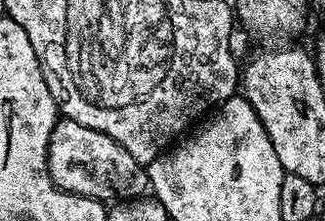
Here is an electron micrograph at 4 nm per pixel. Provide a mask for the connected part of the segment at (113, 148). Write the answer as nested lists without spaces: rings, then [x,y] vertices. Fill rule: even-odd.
[[[65,117],[59,118],[52,129],[46,168],[61,191],[98,199],[107,205],[123,199],[141,199],[150,187],[146,167],[138,163],[136,157],[132,157],[132,153],[124,149],[124,145],[108,137],[108,133],[88,129],[88,125],[80,125],[80,121]]]

